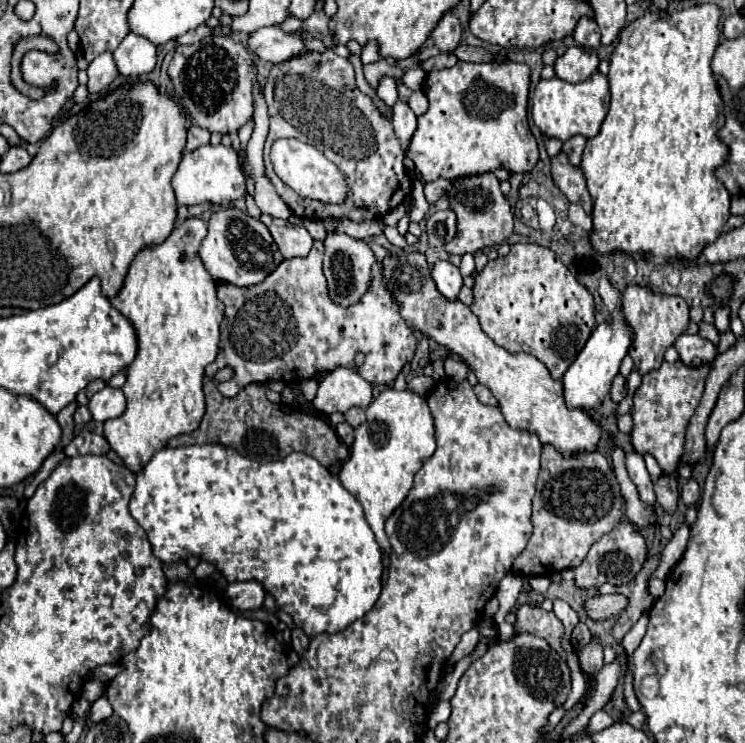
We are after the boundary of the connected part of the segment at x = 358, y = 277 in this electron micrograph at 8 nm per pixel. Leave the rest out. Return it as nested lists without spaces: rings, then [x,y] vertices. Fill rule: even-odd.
[[[330,231],[326,233],[324,239],[324,275],[328,279],[328,289],[330,289],[330,297],[338,303],[338,305],[350,305],[356,303],[364,293],[366,293],[366,283],[370,281],[370,267],[376,261],[374,253],[368,249],[368,245],[364,241],[352,239],[346,233],[340,231]]]

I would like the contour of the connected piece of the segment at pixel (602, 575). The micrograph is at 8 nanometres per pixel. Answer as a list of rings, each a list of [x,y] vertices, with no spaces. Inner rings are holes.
[[[622,521],[614,527],[614,531],[610,531],[590,547],[590,553],[586,555],[584,563],[574,569],[574,581],[582,589],[592,589],[592,587],[598,589],[604,583],[626,585],[640,573],[646,557],[648,557],[648,549],[644,537],[634,529],[632,523]]]

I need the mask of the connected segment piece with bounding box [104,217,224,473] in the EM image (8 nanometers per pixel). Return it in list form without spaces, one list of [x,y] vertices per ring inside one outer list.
[[[184,219],[174,227],[174,231],[164,243],[152,245],[150,249],[144,249],[136,255],[122,291],[114,299],[110,299],[112,307],[118,309],[136,329],[138,353],[134,361],[126,367],[126,383],[122,385],[126,397],[126,411],[120,417],[104,423],[104,437],[110,449],[124,461],[124,465],[132,473],[142,471],[142,467],[152,459],[152,455],[164,449],[172,437],[196,431],[204,415],[204,369],[218,355],[218,327],[224,319],[222,301],[218,301],[216,297],[216,281],[198,257],[198,243],[202,243],[204,237],[206,223],[202,219]]]

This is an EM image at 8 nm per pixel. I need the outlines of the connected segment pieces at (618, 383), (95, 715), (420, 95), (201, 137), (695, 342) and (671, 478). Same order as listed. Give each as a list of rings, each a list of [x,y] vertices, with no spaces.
[[[620,373],[614,377],[612,381],[612,401],[620,403],[622,397],[626,395],[626,377],[622,377]]]
[[[100,697],[98,701],[94,701],[94,703],[92,703],[90,719],[92,719],[94,723],[100,723],[102,719],[108,719],[110,715],[112,715],[112,707],[110,707],[110,703],[108,703],[108,699],[106,699],[106,697]]]
[[[414,91],[414,93],[410,95],[410,99],[408,99],[408,105],[410,105],[410,109],[412,109],[418,117],[424,115],[426,109],[428,109],[428,99],[426,99],[424,91]]]
[[[190,127],[188,129],[188,141],[186,141],[186,151],[194,151],[210,141],[210,133],[202,131],[200,127]]]
[[[682,333],[676,339],[674,347],[680,353],[682,363],[686,363],[688,367],[700,367],[700,365],[712,363],[714,357],[716,357],[716,347],[708,339],[700,337],[700,335]]]
[[[664,473],[656,483],[654,483],[654,491],[656,491],[656,501],[668,511],[674,513],[680,491],[678,491],[678,475],[674,473]]]

